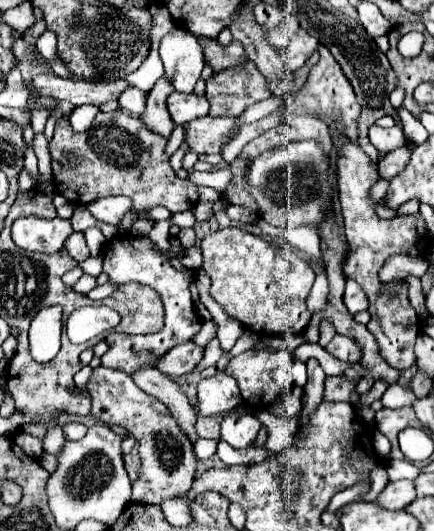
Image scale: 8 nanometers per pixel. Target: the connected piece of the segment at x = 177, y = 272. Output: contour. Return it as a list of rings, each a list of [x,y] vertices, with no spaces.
[[[116,235],[112,241],[106,243],[106,249],[102,253],[104,263],[102,271],[108,275],[108,283],[120,285],[120,283],[144,283],[154,287],[164,303],[166,311],[166,323],[158,333],[152,335],[126,335],[126,333],[110,333],[106,337],[106,343],[110,349],[102,355],[102,365],[120,369],[128,375],[140,371],[140,367],[156,367],[156,361],[168,353],[174,345],[180,345],[184,341],[192,341],[194,335],[200,331],[202,321],[194,311],[192,295],[190,295],[190,281],[192,275],[188,275],[182,269],[176,269],[170,265],[170,261],[156,251],[156,243],[148,237],[134,237],[134,235]]]

